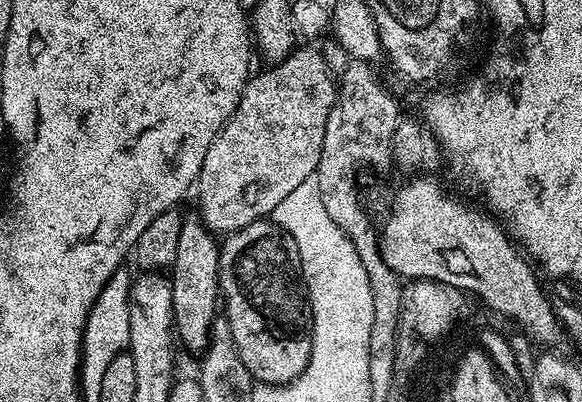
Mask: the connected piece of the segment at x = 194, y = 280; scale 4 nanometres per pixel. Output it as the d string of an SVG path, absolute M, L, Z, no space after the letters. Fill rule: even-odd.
M185 217L182 230L179 233L178 252L175 253L174 262L170 267L170 281L172 283L172 321L174 334L179 345L184 346L195 356L203 355L210 340L210 328L218 317L218 307L222 302L220 292L220 242L217 235L206 229L199 217Z

